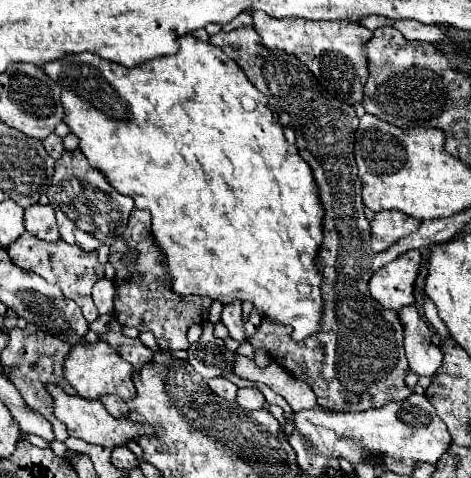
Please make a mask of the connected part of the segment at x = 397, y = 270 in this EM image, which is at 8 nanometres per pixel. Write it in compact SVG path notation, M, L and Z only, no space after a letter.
M420 251L402 253L394 261L386 263L386 267L378 269L368 283L370 295L384 305L386 309L398 311L404 305L414 303L414 279L418 275Z

